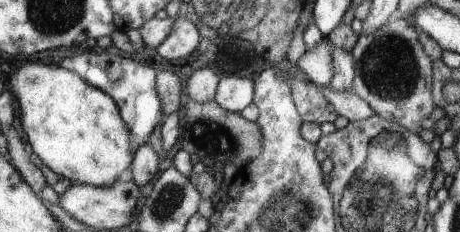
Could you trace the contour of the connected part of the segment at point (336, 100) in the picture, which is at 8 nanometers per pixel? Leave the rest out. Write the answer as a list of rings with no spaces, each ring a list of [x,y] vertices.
[[[323,86],[322,90],[324,90],[324,96],[328,98],[328,102],[336,108],[336,112],[340,116],[346,116],[350,121],[366,120],[366,118],[376,115],[374,108],[353,91],[334,92],[328,86]]]

